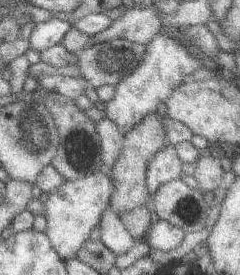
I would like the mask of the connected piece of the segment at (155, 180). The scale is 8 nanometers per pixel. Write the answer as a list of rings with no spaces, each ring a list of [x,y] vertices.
[[[170,143],[159,149],[148,160],[145,169],[145,188],[151,196],[159,185],[178,178],[181,175],[182,162]]]

